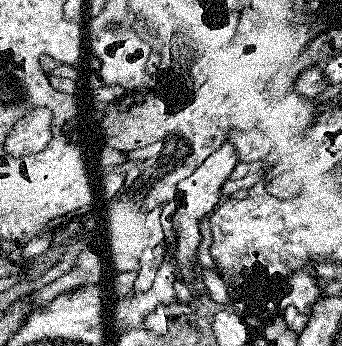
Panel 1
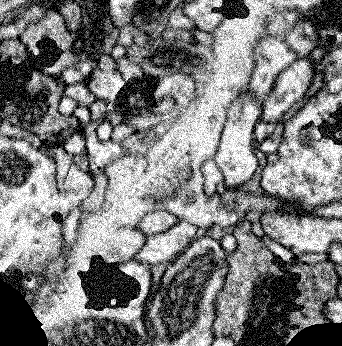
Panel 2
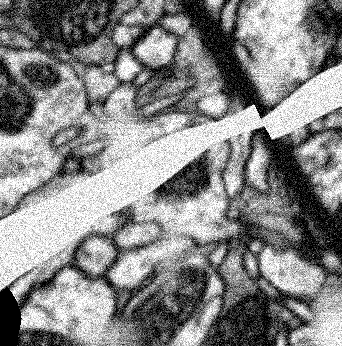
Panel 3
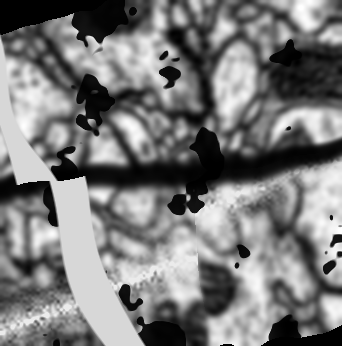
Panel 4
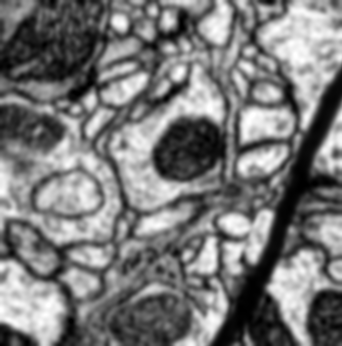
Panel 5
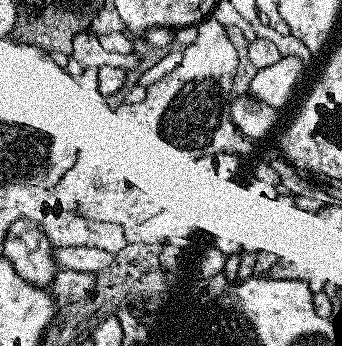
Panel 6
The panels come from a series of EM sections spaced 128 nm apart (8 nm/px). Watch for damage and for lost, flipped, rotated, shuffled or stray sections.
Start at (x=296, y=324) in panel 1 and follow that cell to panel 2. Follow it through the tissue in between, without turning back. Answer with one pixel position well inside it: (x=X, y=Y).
(x=341, y=256)

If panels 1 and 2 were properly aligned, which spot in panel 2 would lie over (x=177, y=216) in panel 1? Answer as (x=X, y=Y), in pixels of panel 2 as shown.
(x=226, y=192)

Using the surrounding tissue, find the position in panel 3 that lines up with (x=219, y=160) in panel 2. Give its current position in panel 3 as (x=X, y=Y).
(x=240, y=184)

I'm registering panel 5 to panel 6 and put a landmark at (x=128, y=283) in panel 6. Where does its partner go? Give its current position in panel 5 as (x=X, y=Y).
(x=115, y=286)

